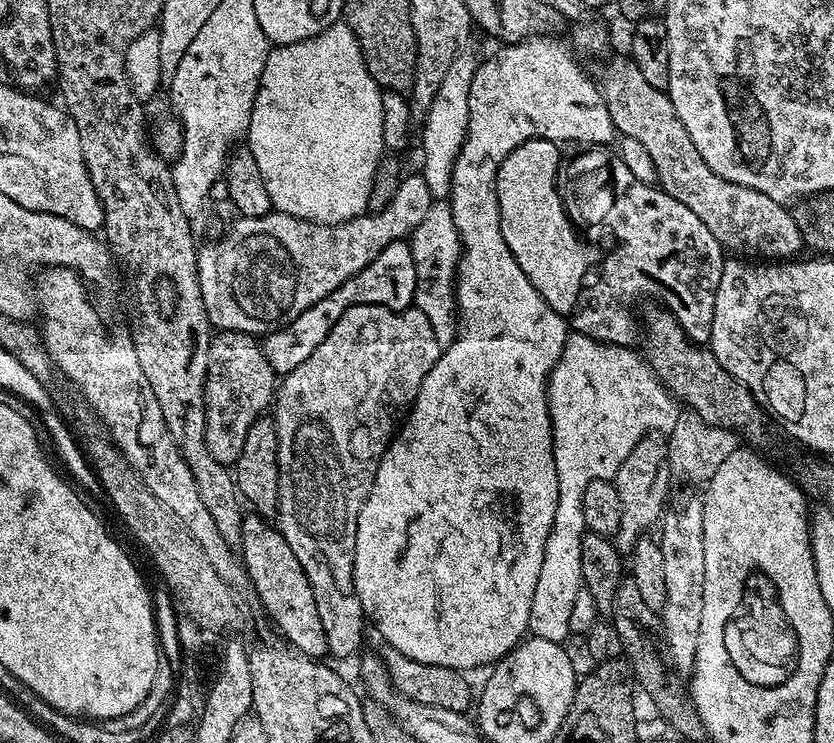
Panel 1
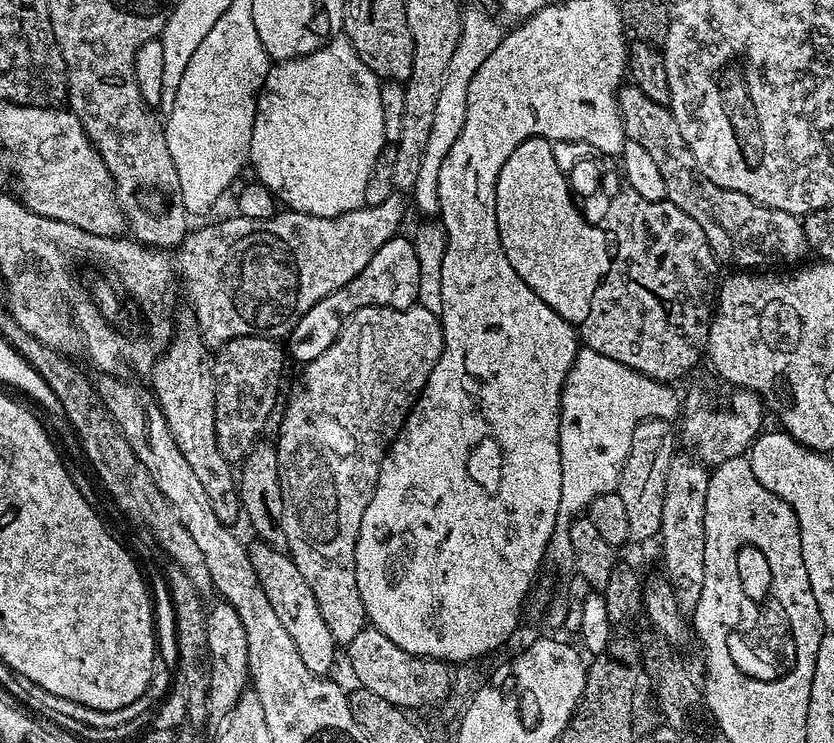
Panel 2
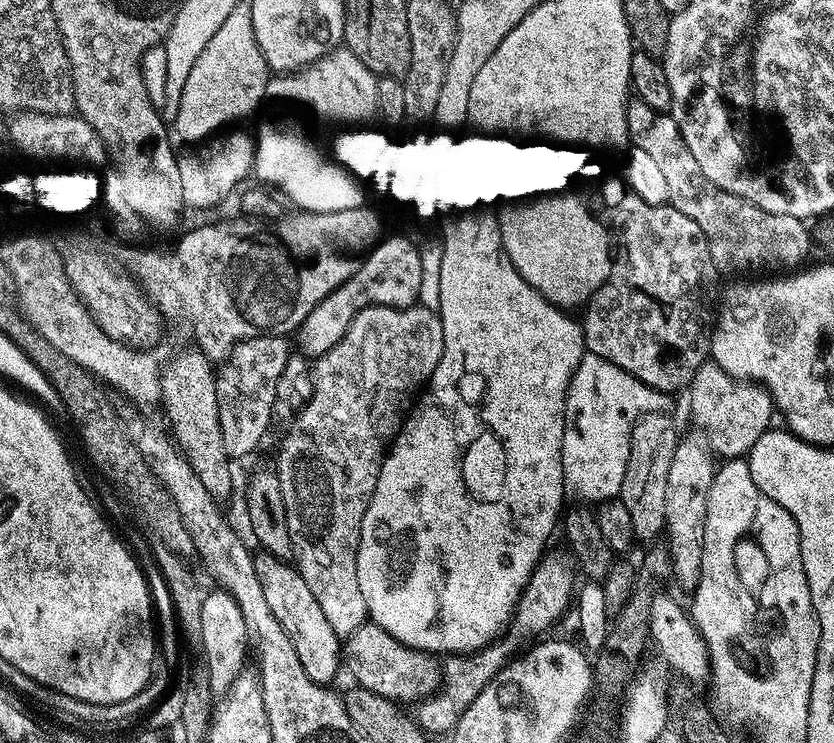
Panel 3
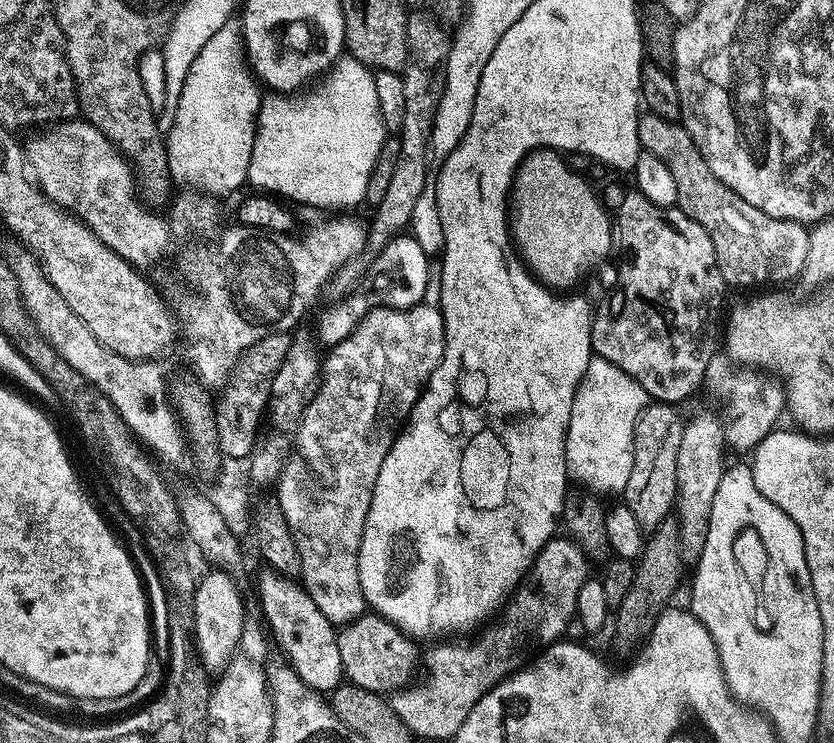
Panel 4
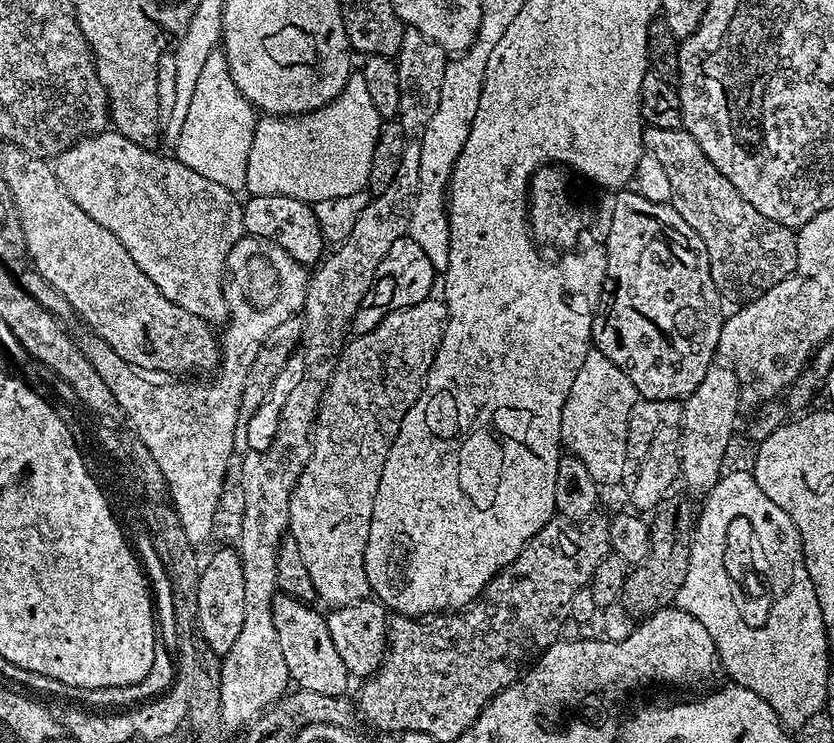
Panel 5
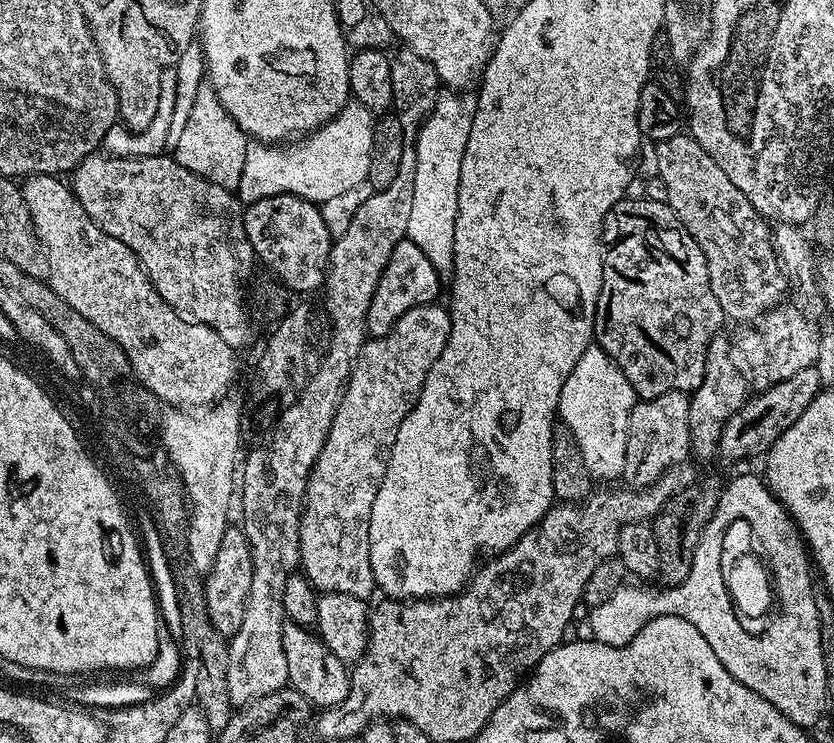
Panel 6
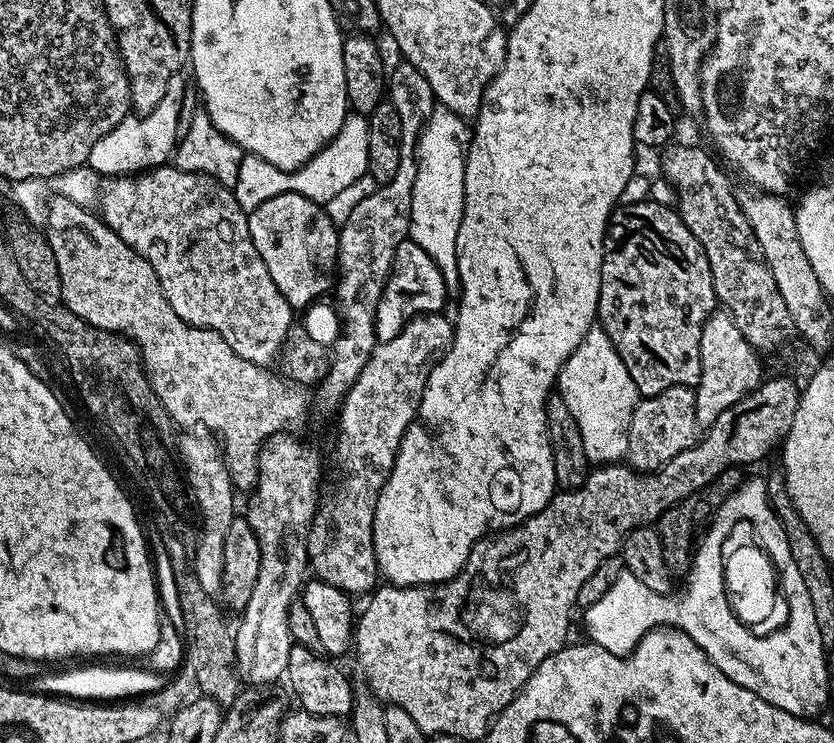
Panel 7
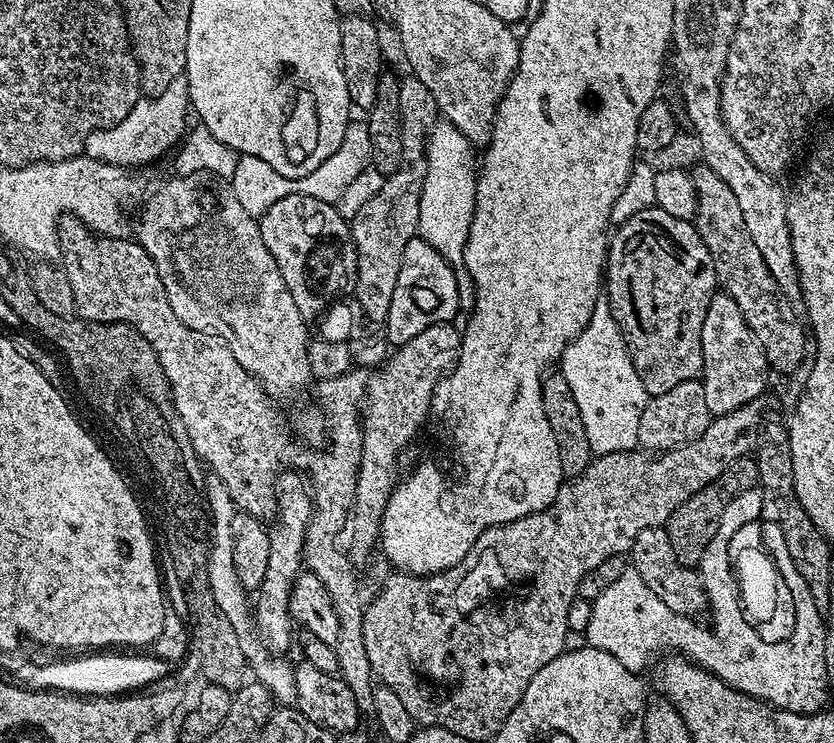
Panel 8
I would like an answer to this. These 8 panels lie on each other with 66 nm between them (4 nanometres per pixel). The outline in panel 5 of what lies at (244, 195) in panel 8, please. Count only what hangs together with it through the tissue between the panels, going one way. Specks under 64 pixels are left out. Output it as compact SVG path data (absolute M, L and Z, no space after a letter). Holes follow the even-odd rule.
M363 75L349 76L346 86L325 108L302 116L268 116L256 121L254 142L250 146L250 158L246 166L246 188L253 196L289 196L305 202L342 198L354 194L368 183L370 162L374 158L374 146L382 121L370 94L366 91Z

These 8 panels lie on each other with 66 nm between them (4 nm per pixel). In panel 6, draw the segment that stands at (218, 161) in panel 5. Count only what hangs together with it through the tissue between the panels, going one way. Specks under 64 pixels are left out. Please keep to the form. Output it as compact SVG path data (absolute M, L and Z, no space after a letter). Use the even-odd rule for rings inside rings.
M206 82L198 86L194 106L190 109L190 118L182 129L182 134L174 137L174 146L175 143L174 159L182 166L186 166L186 170L223 188L239 189L242 166L246 163L246 150L250 140L238 126L238 122L230 118L211 84Z

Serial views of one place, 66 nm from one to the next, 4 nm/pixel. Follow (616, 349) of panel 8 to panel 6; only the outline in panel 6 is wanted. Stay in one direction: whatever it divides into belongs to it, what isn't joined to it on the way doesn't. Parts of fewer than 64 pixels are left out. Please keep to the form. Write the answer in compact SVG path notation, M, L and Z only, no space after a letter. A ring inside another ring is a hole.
M589 346L578 358L574 370L564 380L560 391L559 419L574 434L574 442L578 442L578 450L582 450L582 458L586 462L586 470L600 482L616 482L624 476L626 466L626 438L628 437L628 423L632 407L638 403L636 391L630 386L626 374L614 361L602 351L599 346Z

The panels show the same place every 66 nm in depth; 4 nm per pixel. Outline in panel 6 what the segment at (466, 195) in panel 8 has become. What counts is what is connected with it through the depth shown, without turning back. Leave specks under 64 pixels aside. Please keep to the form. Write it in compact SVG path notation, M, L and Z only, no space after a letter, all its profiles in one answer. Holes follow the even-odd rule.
M444 90L436 97L434 110L420 126L414 145L416 165L412 171L414 178L414 202L410 206L410 222L406 222L407 239L430 258L430 266L442 282L452 279L454 266L454 222L458 216L458 178L462 176L462 154L466 154L466 142L470 138L470 126L474 126L475 95L461 94L456 90Z

